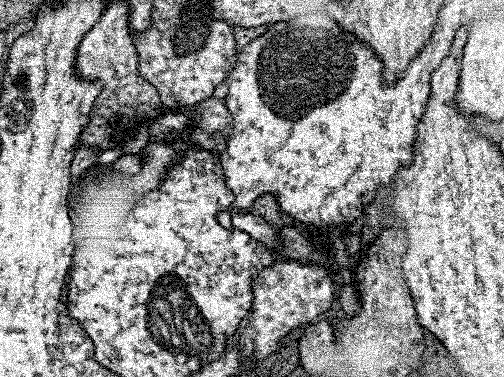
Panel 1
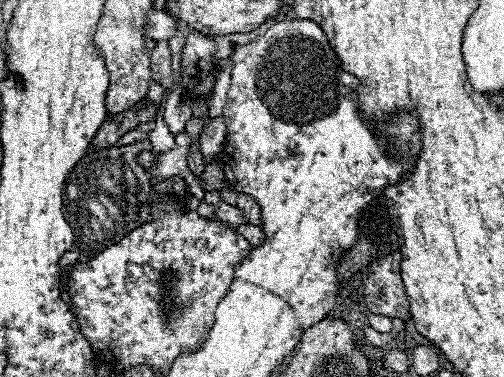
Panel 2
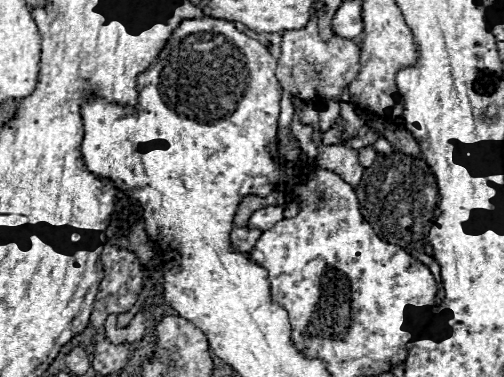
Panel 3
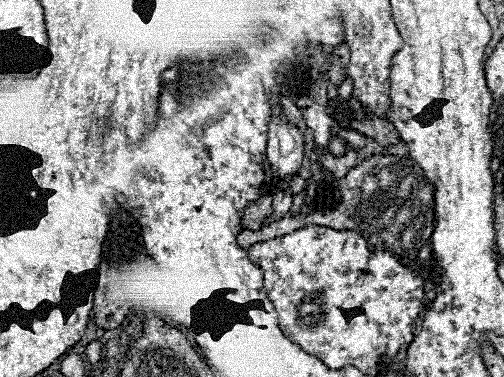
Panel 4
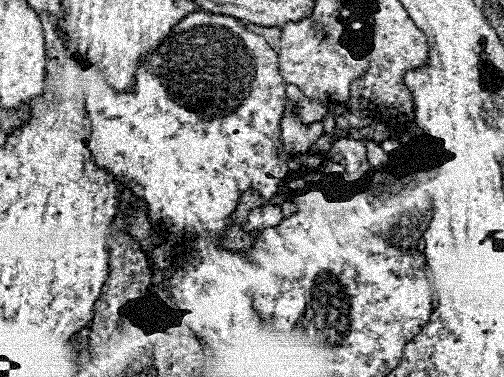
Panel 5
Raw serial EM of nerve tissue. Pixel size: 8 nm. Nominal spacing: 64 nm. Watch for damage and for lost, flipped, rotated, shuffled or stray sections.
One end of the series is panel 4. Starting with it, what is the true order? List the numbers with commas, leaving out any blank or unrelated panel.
4, 2, 3, 5, 1

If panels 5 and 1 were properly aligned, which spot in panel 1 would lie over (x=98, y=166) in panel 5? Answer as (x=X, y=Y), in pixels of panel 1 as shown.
(x=411, y=170)

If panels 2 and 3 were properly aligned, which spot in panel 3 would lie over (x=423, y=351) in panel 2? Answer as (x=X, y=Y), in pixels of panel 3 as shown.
(x=80, y=351)

